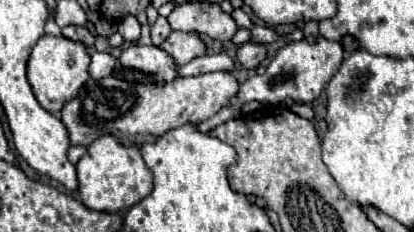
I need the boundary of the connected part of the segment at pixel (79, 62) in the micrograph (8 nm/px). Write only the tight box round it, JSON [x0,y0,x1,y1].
[28,35,90,113]

